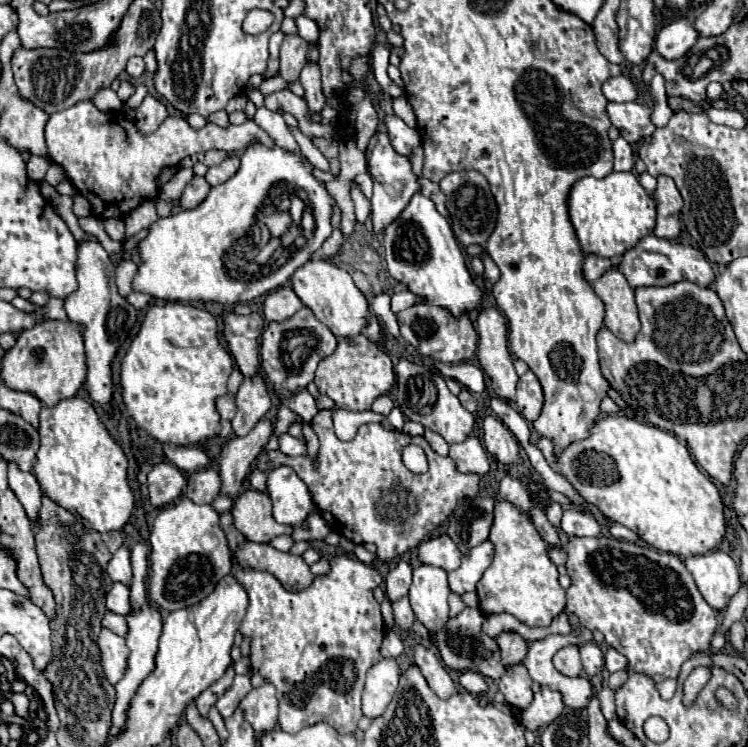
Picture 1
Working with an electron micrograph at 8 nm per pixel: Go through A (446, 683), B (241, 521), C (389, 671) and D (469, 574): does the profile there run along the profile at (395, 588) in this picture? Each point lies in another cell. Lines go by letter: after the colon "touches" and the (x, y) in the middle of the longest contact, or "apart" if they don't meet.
A: apart
B: apart
C: apart
D: apart

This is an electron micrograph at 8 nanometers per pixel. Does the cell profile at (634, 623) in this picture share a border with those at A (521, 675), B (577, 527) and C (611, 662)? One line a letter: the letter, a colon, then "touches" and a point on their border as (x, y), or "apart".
A: apart
B: touches (587, 536)
C: touches (620, 654)

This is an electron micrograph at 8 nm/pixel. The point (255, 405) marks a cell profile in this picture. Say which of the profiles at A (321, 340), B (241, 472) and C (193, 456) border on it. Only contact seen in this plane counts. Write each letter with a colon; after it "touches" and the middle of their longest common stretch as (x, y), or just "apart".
A: touches (266, 380)
B: touches (252, 427)
C: apart

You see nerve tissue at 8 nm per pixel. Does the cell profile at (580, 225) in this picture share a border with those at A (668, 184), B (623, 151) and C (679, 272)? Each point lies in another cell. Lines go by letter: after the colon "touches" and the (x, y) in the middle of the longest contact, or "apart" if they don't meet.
A: touches (656, 213)
B: touches (624, 171)
C: touches (634, 246)

